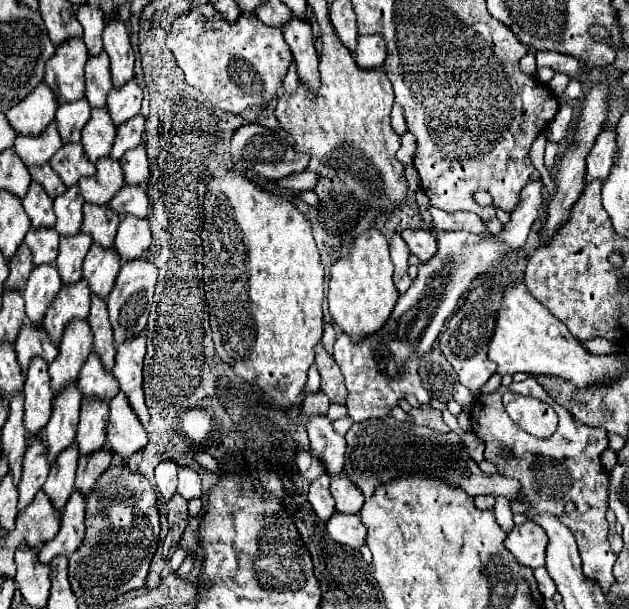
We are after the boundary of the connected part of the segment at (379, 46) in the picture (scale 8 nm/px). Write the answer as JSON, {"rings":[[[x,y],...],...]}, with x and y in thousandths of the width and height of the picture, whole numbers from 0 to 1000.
{"rings":[[[572,57],[566,77],[566,103],[576,113],[607,110],[614,97],[614,71],[604,57]]]}

